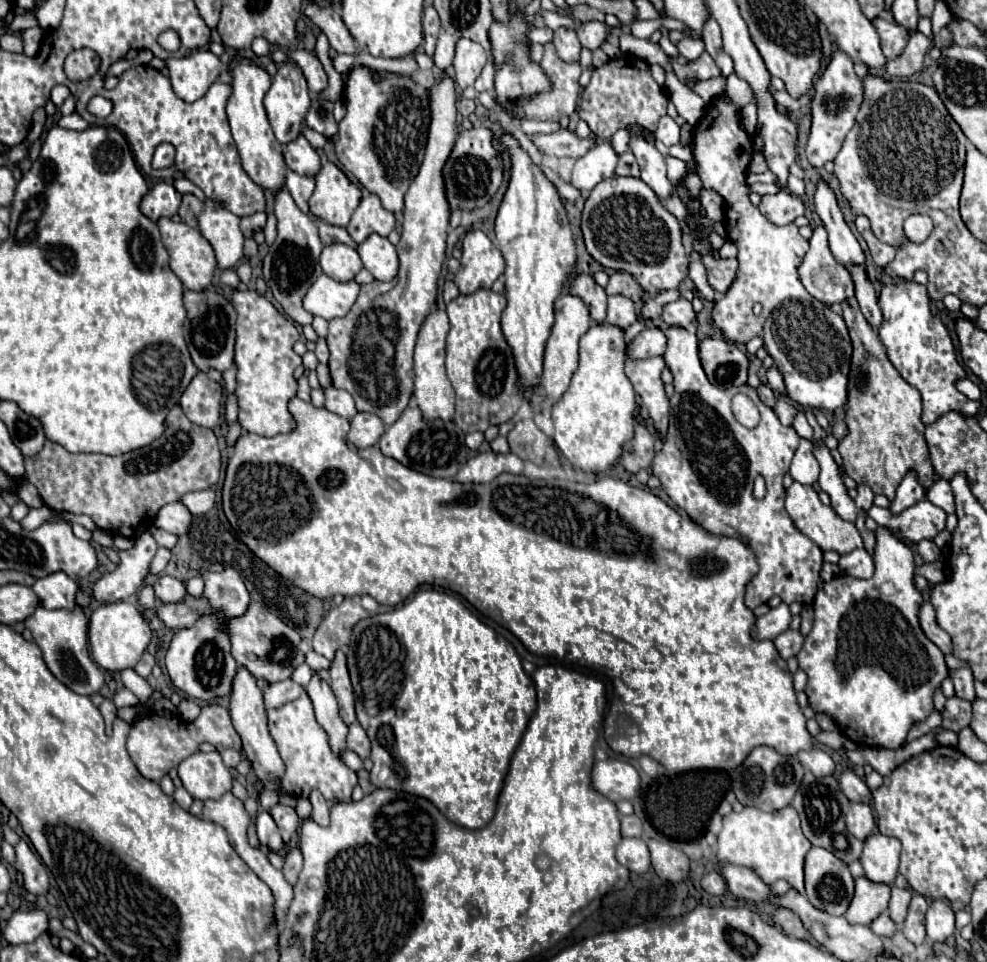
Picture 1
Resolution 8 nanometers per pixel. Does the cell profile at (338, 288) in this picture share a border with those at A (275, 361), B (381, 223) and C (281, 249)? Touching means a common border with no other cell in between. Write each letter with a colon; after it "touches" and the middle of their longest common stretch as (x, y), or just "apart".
A: apart
B: apart
C: touches (305, 294)

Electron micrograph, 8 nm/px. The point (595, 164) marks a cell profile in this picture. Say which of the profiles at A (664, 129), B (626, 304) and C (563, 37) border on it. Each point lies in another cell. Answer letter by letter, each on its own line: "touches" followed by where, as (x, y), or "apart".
A: apart
B: apart
C: apart

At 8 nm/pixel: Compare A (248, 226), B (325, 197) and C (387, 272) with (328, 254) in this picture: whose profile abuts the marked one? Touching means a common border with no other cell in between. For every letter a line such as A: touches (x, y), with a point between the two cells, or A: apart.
A: apart
B: apart
C: touches (360, 257)

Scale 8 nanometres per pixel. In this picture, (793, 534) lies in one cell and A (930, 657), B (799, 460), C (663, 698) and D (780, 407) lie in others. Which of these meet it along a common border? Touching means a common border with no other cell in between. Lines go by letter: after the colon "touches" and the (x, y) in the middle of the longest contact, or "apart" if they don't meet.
A: touches (815, 594)
B: touches (793, 454)
C: touches (738, 540)
D: touches (779, 420)

